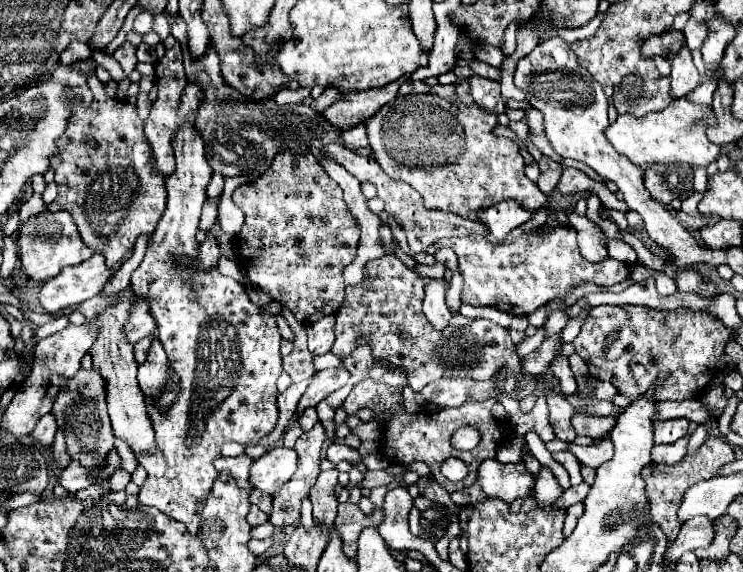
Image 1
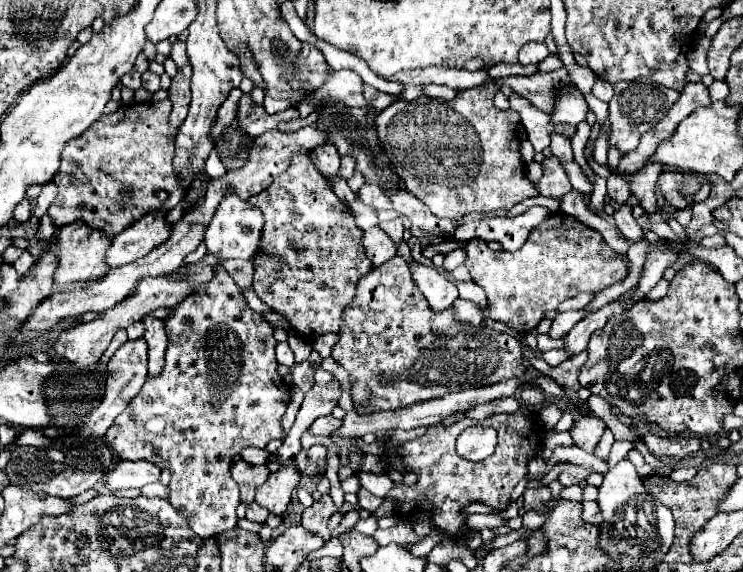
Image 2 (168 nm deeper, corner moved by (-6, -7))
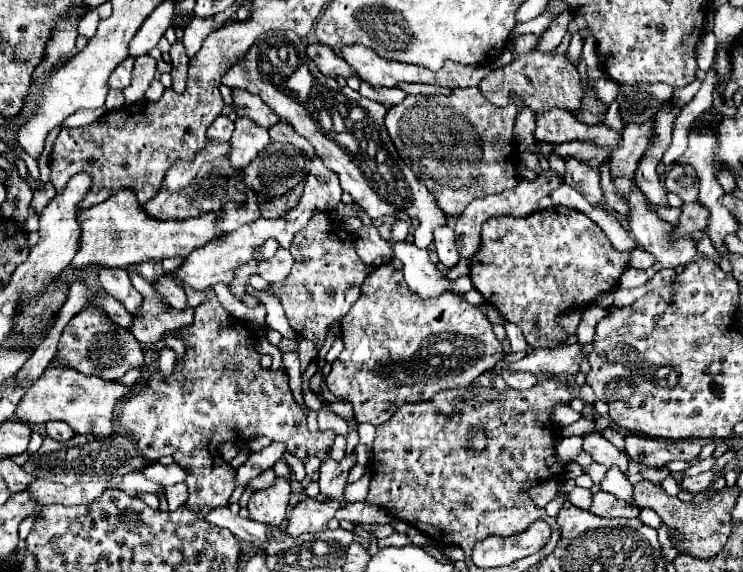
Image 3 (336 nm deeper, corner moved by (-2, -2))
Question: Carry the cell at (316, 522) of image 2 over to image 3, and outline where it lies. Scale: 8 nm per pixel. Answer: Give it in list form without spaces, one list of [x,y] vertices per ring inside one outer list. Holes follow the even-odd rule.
[[[327,449],[327,459],[321,465],[321,475],[319,475],[319,487],[321,487],[321,495],[327,497],[327,501],[339,501],[341,507],[345,507],[345,485],[347,485],[347,473],[349,469],[357,463],[355,455],[347,455],[341,461],[335,461],[329,457]]]

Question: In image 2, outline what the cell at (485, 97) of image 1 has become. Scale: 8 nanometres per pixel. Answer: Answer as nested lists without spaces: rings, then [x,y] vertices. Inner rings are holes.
[[[513,94],[509,98],[511,102],[511,110],[519,112],[521,116],[521,124],[527,130],[527,138],[533,144],[535,152],[543,152],[543,148],[547,148],[551,144],[551,136],[553,134],[561,134],[561,136],[575,136],[577,128],[569,126],[569,124],[555,124],[551,122],[551,116],[541,112],[539,108],[535,108],[527,98]]]

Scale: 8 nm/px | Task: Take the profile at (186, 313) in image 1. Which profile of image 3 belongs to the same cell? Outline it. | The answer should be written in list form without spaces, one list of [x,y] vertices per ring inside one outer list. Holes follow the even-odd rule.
[[[213,287],[205,291],[207,301],[195,307],[193,323],[177,329],[175,337],[185,343],[185,355],[177,357],[173,373],[165,377],[155,367],[151,377],[123,403],[117,417],[119,427],[135,439],[139,453],[147,461],[171,455],[187,471],[185,485],[189,487],[189,497],[185,507],[201,519],[217,507],[227,507],[235,489],[235,469],[219,453],[223,441],[269,437],[285,443],[287,451],[299,459],[311,455],[325,459],[325,449],[335,439],[333,431],[307,431],[305,415],[293,401],[287,375],[261,367],[253,327],[231,317],[221,307]]]

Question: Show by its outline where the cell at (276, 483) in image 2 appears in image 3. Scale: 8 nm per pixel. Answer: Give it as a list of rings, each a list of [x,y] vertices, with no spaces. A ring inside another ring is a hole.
[[[275,477],[275,483],[263,491],[255,491],[249,499],[249,515],[259,523],[281,525],[287,515],[291,485],[287,477]]]

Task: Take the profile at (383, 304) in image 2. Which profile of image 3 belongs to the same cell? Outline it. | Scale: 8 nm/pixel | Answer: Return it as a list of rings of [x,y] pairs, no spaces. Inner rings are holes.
[[[395,257],[389,263],[375,267],[363,281],[361,297],[341,319],[341,339],[345,349],[337,361],[333,361],[331,373],[327,375],[329,393],[351,401],[355,419],[359,423],[369,421],[371,425],[385,423],[405,403],[423,403],[439,391],[467,387],[473,379],[503,361],[505,355],[481,305],[471,305],[451,291],[433,299],[417,297],[407,289],[401,263]]]

